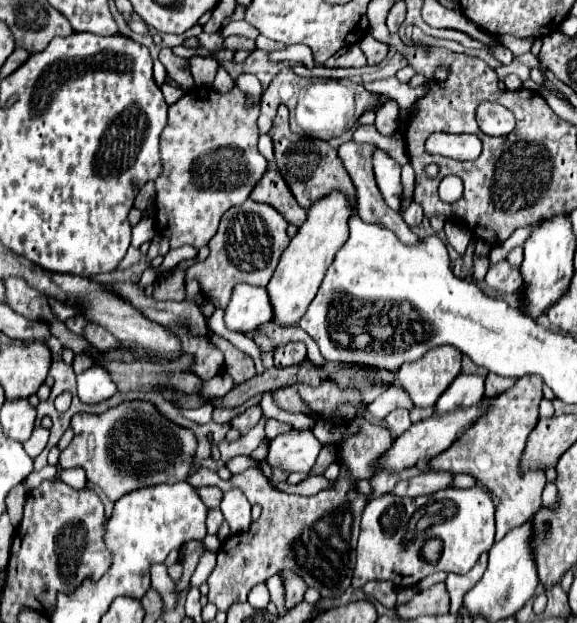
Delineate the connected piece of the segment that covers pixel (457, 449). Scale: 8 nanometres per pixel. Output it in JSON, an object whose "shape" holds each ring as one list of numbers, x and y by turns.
{"shape":[[532,375,518,379,506,393,490,399,490,409,450,449,430,461,434,471,472,475,480,481,480,485,500,499,496,505,496,541,502,539,510,529,530,521,534,511,542,507,542,491,546,485,544,473,540,469,526,473,520,471,520,457,524,453,526,439,538,423,540,401,542,383,532,381]]}

